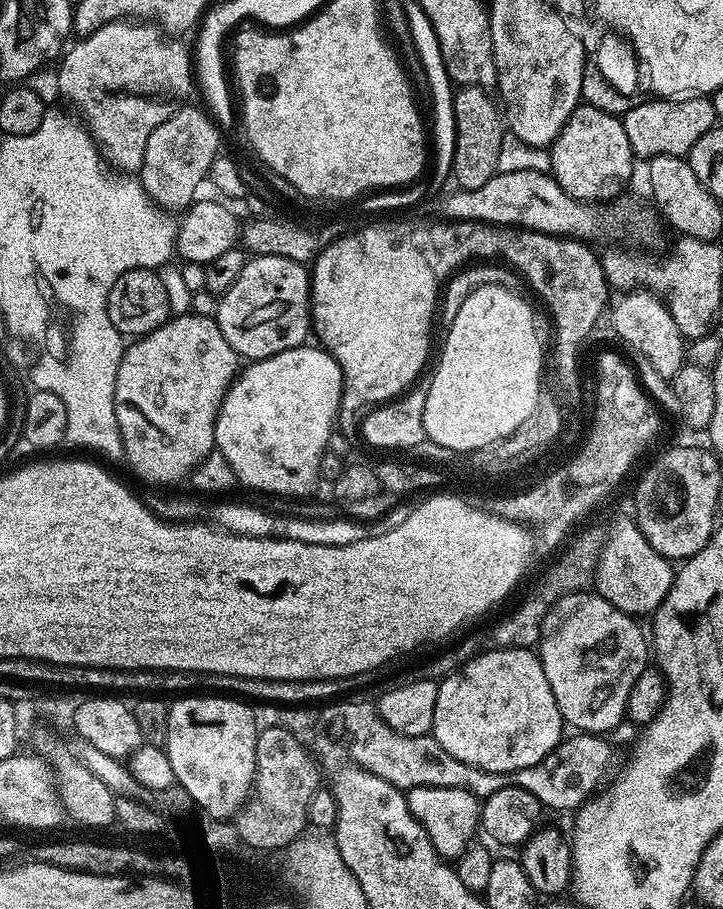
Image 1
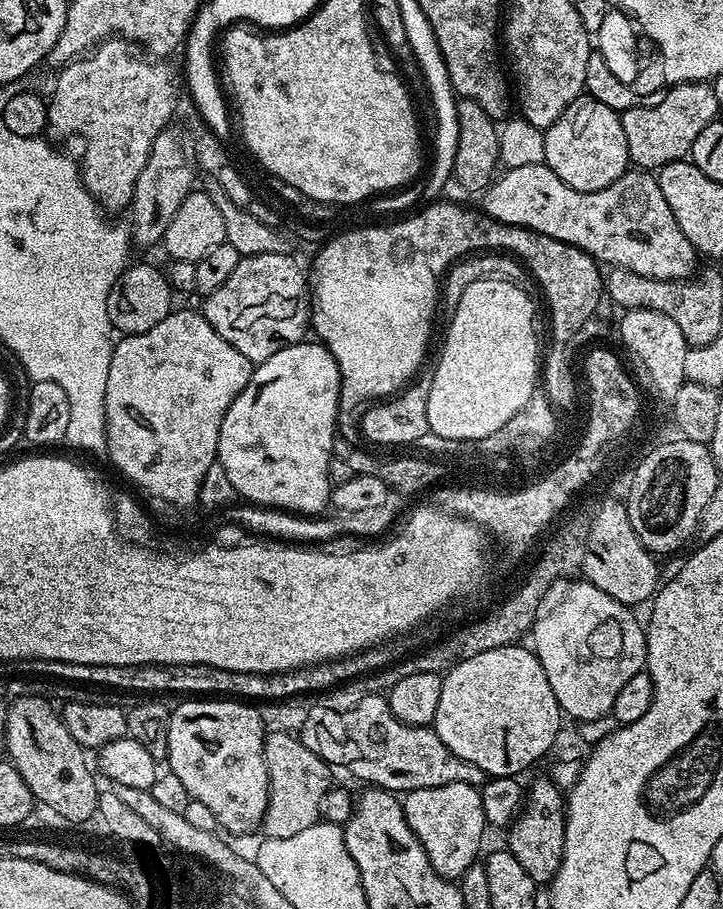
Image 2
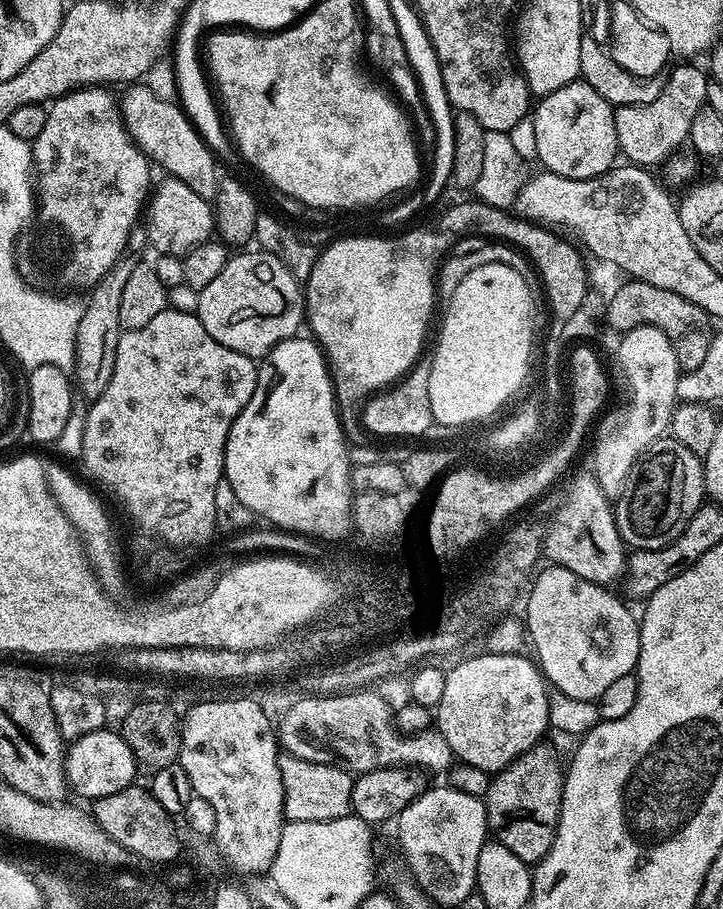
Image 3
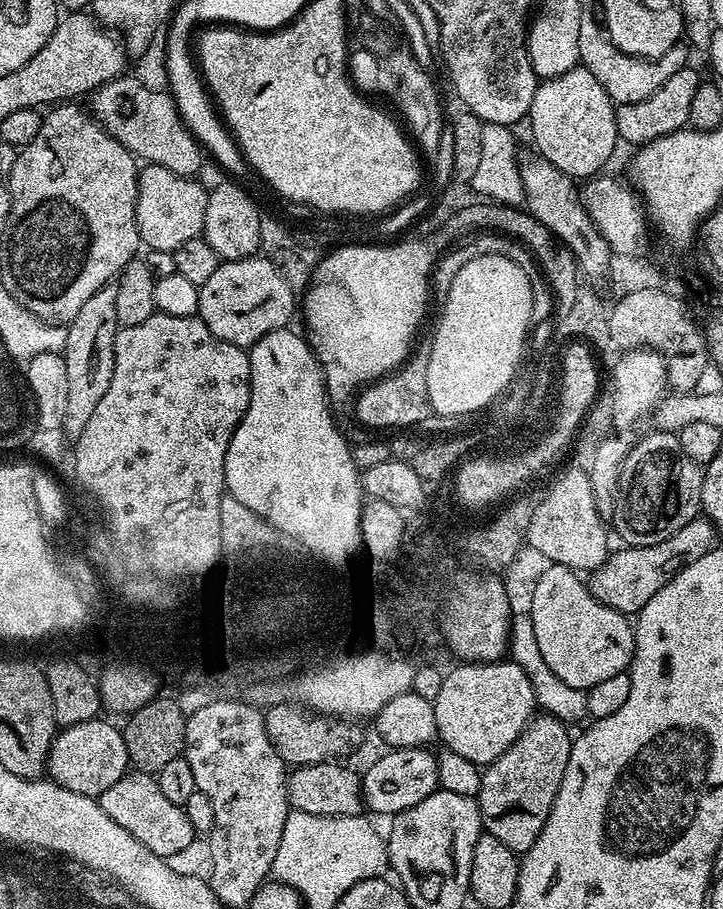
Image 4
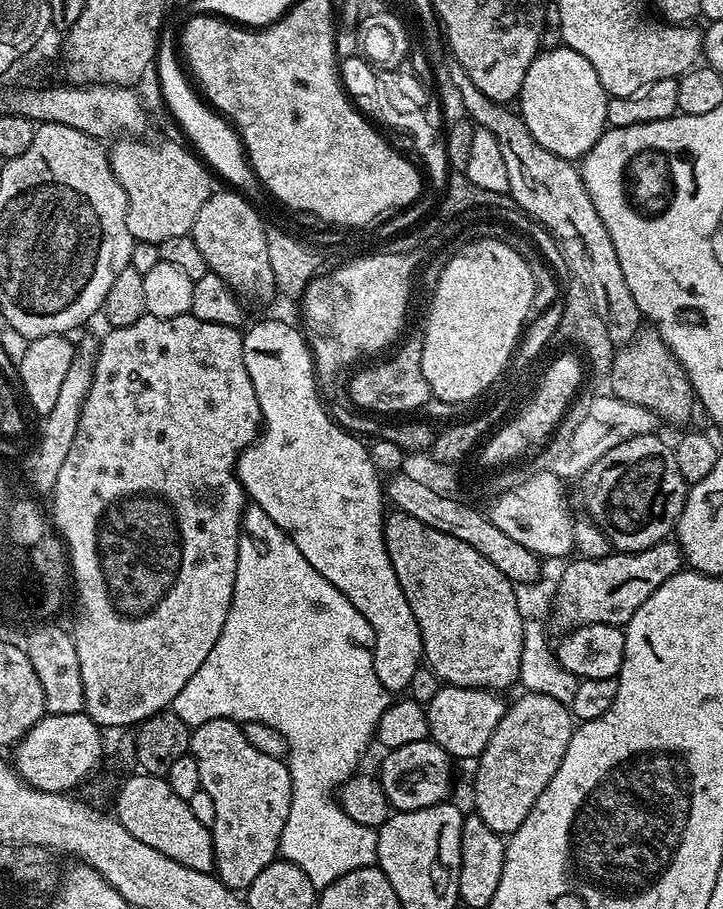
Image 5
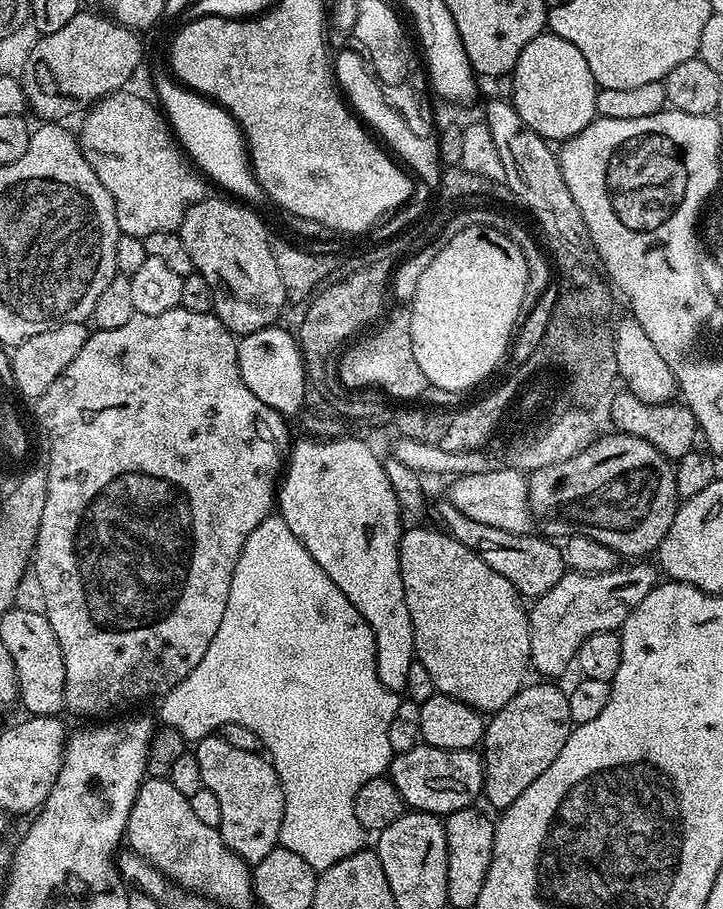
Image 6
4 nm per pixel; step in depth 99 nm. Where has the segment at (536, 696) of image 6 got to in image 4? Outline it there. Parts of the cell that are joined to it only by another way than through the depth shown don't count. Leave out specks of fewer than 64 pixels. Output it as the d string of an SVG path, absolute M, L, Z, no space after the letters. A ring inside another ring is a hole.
M533 715L516 741L480 773L480 788L474 799L480 807L483 831L498 838L498 842L506 842L512 852L528 851L554 806L562 774L566 774L566 762L570 762L573 737L568 736L568 730L569 725L558 717Z

